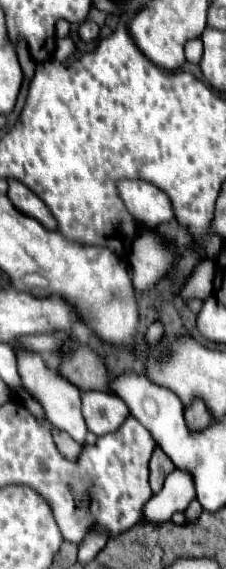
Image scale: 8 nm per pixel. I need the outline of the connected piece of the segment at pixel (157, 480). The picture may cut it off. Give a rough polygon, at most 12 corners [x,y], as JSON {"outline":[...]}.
{"outline":[[155,447],[149,483],[153,491],[163,487],[175,469],[173,461]]}

